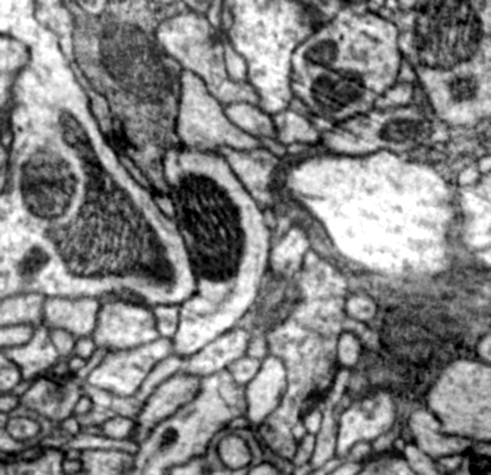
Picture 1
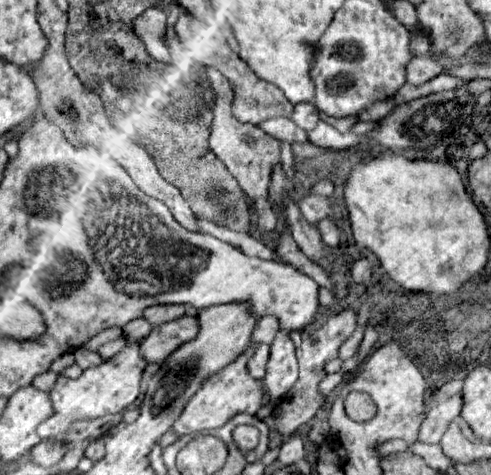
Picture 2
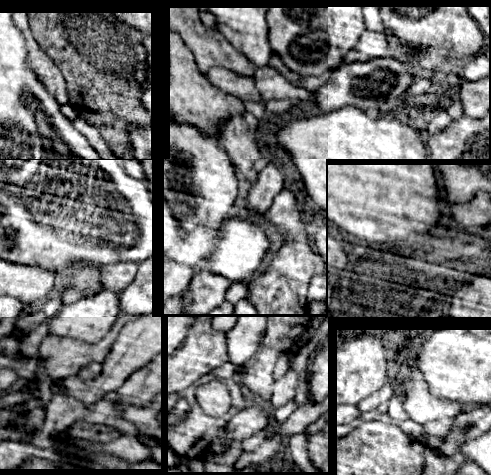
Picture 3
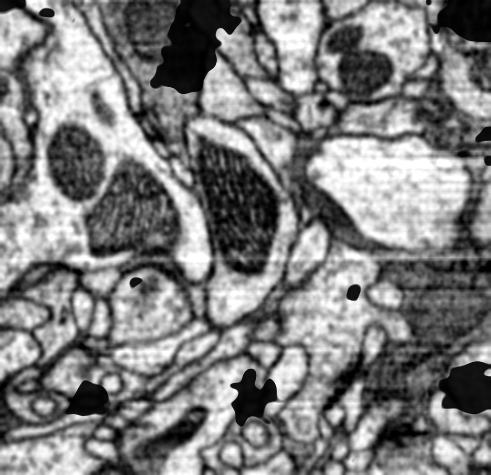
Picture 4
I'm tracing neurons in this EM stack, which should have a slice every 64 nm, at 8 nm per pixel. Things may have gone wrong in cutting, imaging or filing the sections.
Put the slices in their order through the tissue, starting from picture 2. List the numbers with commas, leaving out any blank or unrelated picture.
2, 3, 1, 4

